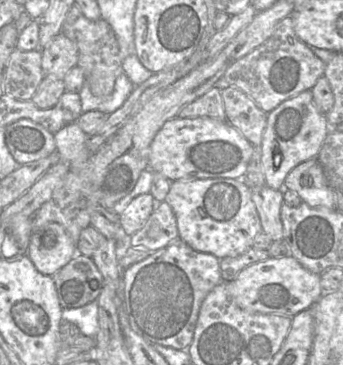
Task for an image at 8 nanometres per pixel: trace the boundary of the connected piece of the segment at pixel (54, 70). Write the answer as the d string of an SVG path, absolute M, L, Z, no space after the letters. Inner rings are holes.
M59 33L41 51L45 76L63 79L71 68L77 66L77 45L63 33Z

